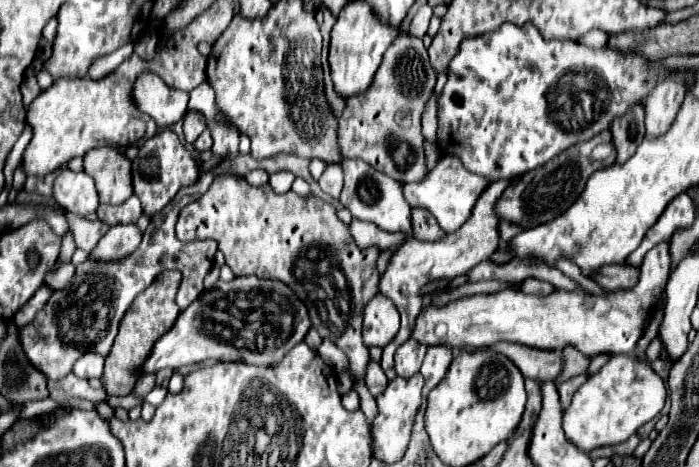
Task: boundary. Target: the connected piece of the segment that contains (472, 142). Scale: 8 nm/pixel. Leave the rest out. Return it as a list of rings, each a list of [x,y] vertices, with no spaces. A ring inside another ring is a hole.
[[[502,24],[498,32],[464,40],[458,56],[452,60],[440,98],[438,144],[442,154],[456,154],[470,172],[486,176],[490,182],[518,178],[544,166],[566,148],[610,128],[616,116],[644,102],[658,78],[662,80],[664,76],[668,76],[668,70],[658,72],[640,56],[610,48],[592,50],[574,40],[546,40],[532,24]]]

